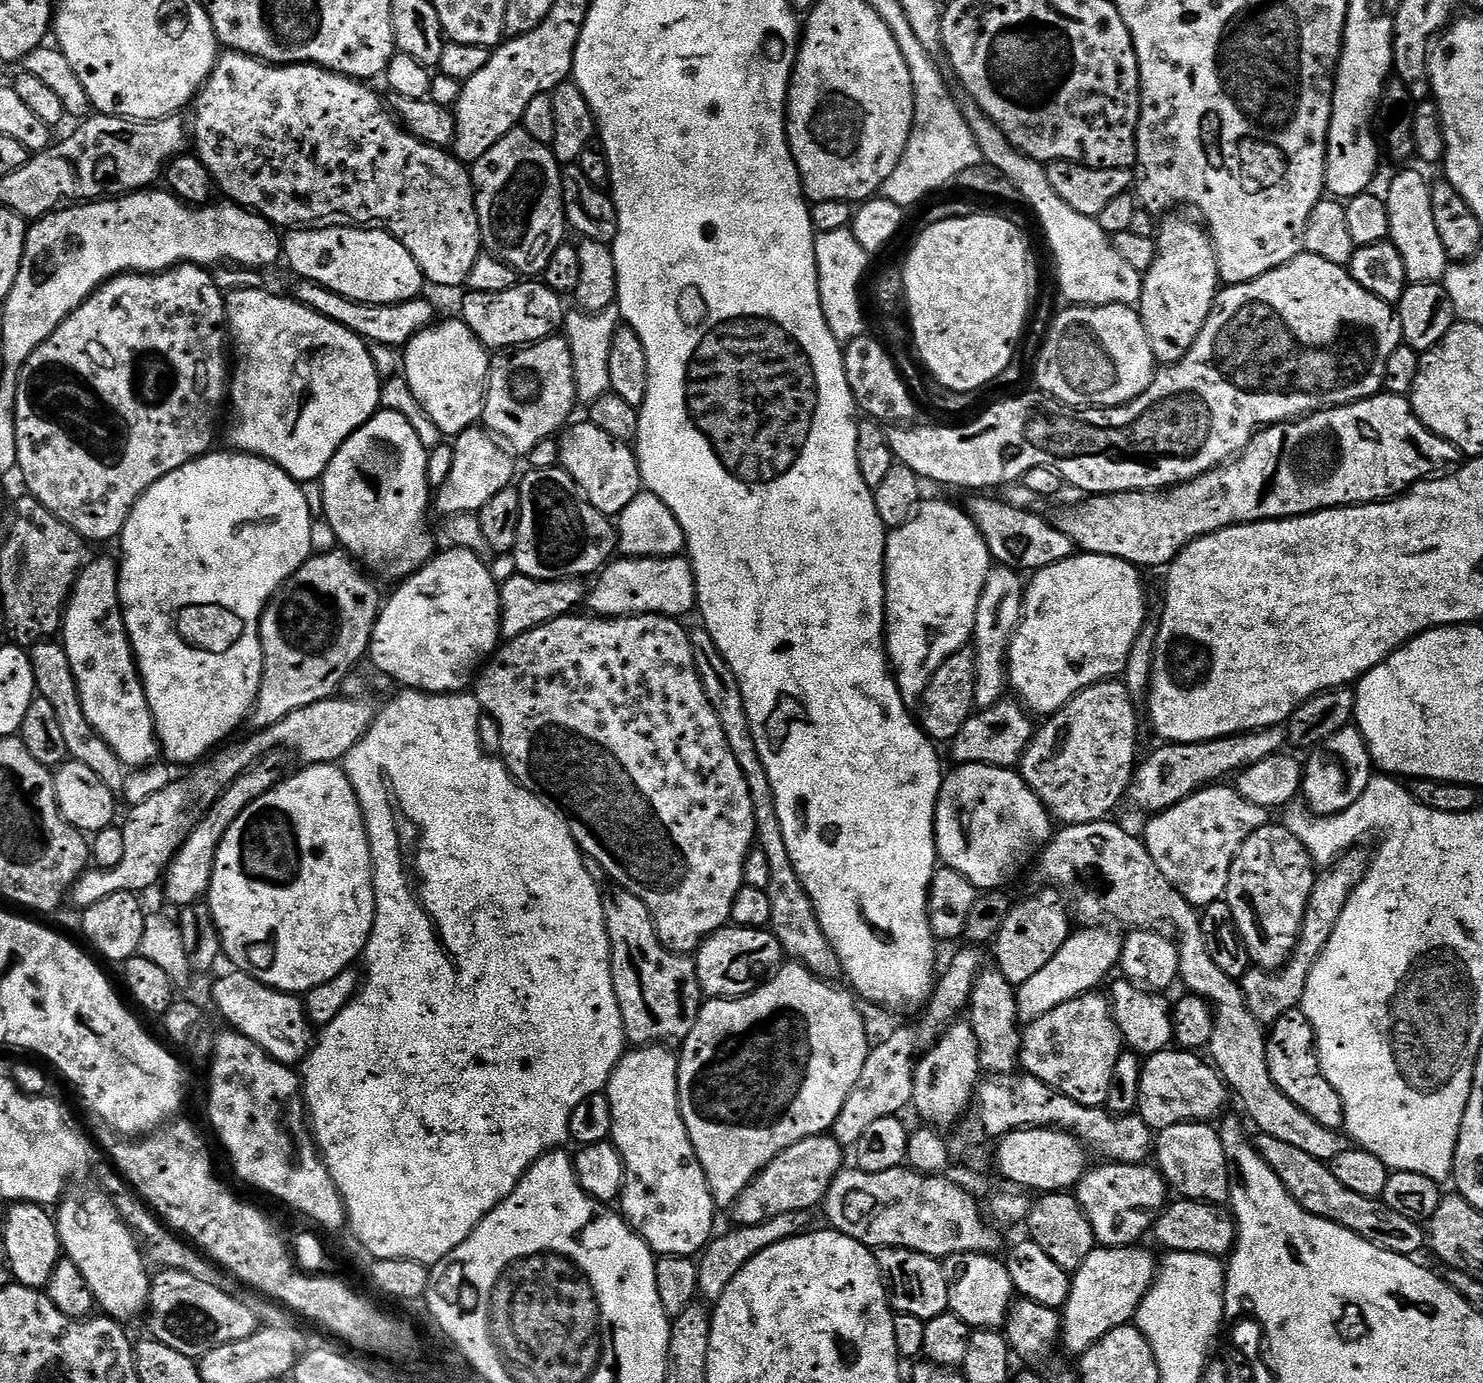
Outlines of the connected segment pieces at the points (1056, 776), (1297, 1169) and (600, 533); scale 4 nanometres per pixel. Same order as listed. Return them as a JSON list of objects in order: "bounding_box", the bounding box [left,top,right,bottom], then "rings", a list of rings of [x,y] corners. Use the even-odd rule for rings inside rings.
[{"bounding_box":[1018,679,1136,825],"rings":[[[1119,679],[1102,680],[1079,692],[1069,704],[1043,721],[1035,729],[1032,741],[1020,757],[1018,771],[1023,780],[1034,790],[1053,821],[1061,825],[1093,824],[1095,820],[1111,817],[1116,803],[1125,799],[1132,782],[1136,756],[1136,732],[1132,729],[1133,701],[1128,698],[1126,686]]]},{"bounding_box":[1254,1132,1426,1257],"rings":[[[1260,1132],[1255,1137],[1254,1143],[1256,1152],[1278,1174],[1282,1186],[1310,1214],[1318,1218],[1326,1218],[1378,1246],[1382,1250],[1390,1250],[1399,1256],[1415,1257],[1416,1252],[1426,1248],[1426,1232],[1417,1221],[1404,1217],[1403,1214],[1397,1214],[1395,1210],[1390,1210],[1390,1206],[1384,1204],[1383,1199],[1375,1200],[1374,1198],[1362,1198],[1362,1194],[1354,1194],[1354,1190],[1342,1186],[1338,1178],[1328,1169],[1325,1161],[1318,1158],[1310,1158],[1303,1150],[1298,1150],[1294,1146],[1289,1146],[1287,1142],[1282,1142],[1278,1138],[1270,1138],[1270,1134]]]},{"bounding_box":[515,468,618,580],"rings":[[[533,468],[525,473],[518,480],[522,518],[518,522],[515,571],[535,580],[595,577],[609,563],[618,544],[613,521],[584,499],[563,468]]]}]

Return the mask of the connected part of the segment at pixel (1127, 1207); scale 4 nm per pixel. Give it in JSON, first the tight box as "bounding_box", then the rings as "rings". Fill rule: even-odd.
{"bounding_box":[1074,1162,1170,1248],"rings":[[[1100,1162],[1100,1165],[1089,1167],[1074,1189],[1076,1201],[1082,1206],[1086,1218],[1090,1222],[1090,1230],[1094,1230],[1097,1245],[1105,1248],[1127,1248],[1135,1245],[1144,1235],[1149,1235],[1150,1229],[1155,1225],[1156,1218],[1164,1205],[1169,1203],[1170,1189],[1160,1173],[1159,1167],[1151,1163],[1142,1164],[1114,1164]]]}

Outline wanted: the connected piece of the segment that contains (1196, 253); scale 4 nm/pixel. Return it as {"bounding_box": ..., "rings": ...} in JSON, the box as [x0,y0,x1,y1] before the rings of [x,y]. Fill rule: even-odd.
{"bounding_box":[1138,214,1221,366],"rings":[[[1180,214],[1169,215],[1164,218],[1169,218],[1169,220],[1164,220],[1161,224],[1159,221],[1158,231],[1154,236],[1157,247],[1156,261],[1149,266],[1147,272],[1143,273],[1144,285],[1138,305],[1142,326],[1146,328],[1146,334],[1150,340],[1150,350],[1154,354],[1157,365],[1160,366],[1176,364],[1182,358],[1186,358],[1202,326],[1206,326],[1208,315],[1212,312],[1216,301],[1216,293],[1221,287],[1216,251],[1212,249],[1212,239],[1195,219],[1194,221],[1187,220],[1184,216],[1176,215]]]}

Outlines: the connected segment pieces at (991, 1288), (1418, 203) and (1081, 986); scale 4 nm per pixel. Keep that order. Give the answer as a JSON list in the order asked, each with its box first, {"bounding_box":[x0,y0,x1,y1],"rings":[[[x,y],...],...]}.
[{"bounding_box":[948,1252,1014,1329],"rings":[[[965,1252],[964,1255],[955,1257],[951,1261],[948,1273],[948,1311],[952,1312],[962,1322],[966,1322],[969,1329],[994,1328],[999,1329],[1005,1323],[1008,1310],[1014,1303],[1014,1289],[1012,1279],[1008,1273],[1007,1263],[1003,1259],[992,1254],[981,1254],[978,1252]]]},{"bounding_box":[1386,168,1450,284],"rings":[[[1408,168],[1400,172],[1388,184],[1386,191],[1392,244],[1402,254],[1402,266],[1406,266],[1406,278],[1409,284],[1439,284],[1450,266],[1448,255],[1442,250],[1442,238],[1438,238],[1438,229],[1434,227],[1434,206],[1430,180],[1420,172]]]},{"bounding_box":[1016,926,1121,1025],"rings":[[[1084,926],[1073,931],[1068,941],[1030,978],[1030,982],[1019,985],[1016,993],[1016,1006],[1019,1019],[1025,1025],[1033,1024],[1042,1014],[1054,1010],[1054,1006],[1070,1002],[1082,994],[1099,989],[1104,975],[1111,968],[1115,969],[1120,962],[1121,933],[1111,932],[1108,926]]]}]

